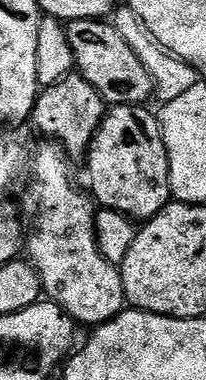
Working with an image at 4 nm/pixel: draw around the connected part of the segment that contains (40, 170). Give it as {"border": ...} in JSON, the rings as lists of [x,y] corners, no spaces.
{"border":[[[51,141],[41,144],[32,159],[32,184],[22,206],[25,216],[32,215],[26,235],[27,258],[40,275],[43,294],[77,324],[108,323],[125,310],[126,300],[120,268],[102,257],[96,240],[97,204],[72,184],[71,162],[64,148]]]}

